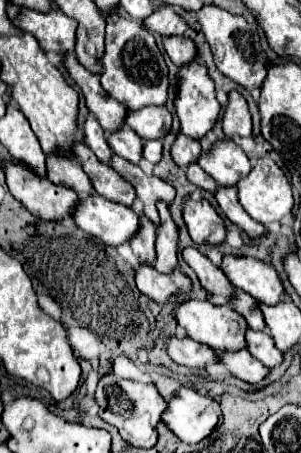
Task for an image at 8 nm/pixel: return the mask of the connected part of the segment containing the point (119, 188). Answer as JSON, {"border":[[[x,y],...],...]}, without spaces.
{"border":[[[84,144],[76,146],[74,154],[78,156],[84,172],[94,182],[94,190],[100,196],[104,196],[106,200],[124,204],[124,206],[134,204],[134,200],[136,200],[134,188],[120,174],[116,174],[116,170],[112,170],[108,164],[98,162],[98,158],[88,150],[88,146],[84,146]]]}

